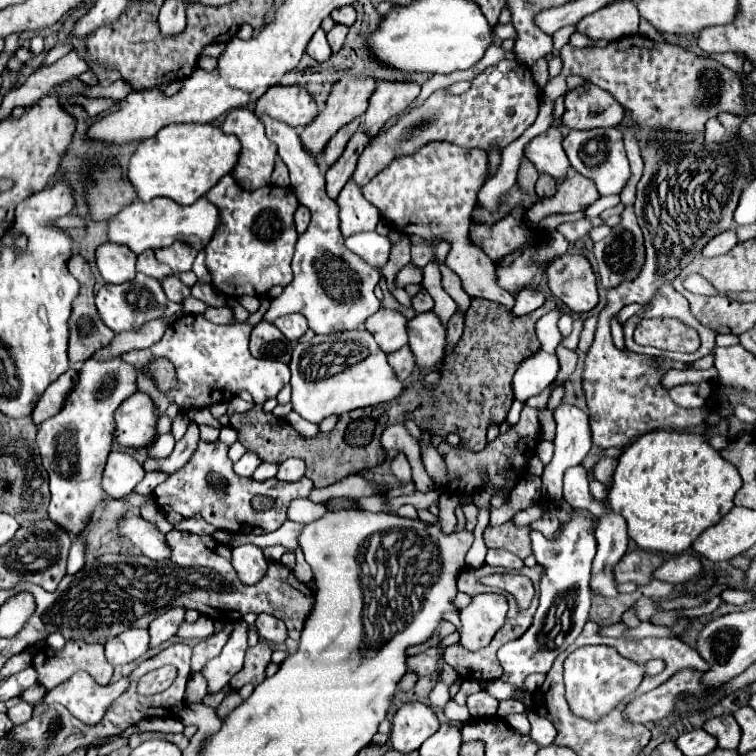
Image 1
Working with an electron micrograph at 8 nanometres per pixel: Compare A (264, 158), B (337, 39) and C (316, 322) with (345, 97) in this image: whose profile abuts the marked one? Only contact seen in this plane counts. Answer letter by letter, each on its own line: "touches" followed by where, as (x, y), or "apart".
A: apart
B: apart
C: touches (305, 147)

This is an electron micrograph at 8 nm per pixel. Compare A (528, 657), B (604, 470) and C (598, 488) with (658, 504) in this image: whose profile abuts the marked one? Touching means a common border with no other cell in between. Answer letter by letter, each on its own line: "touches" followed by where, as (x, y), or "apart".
A: touches (586, 511)
B: touches (614, 470)
C: touches (590, 490)

